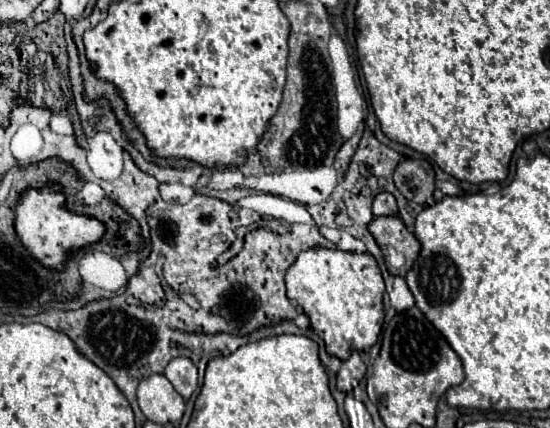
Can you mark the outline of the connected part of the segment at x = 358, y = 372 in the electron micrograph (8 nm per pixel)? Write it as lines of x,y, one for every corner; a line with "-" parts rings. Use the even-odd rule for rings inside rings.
353,351
350,357
342,362
336,374
336,386
345,393
353,391
355,385
356,387
359,385
366,373
366,365
360,358
360,354
357,351

